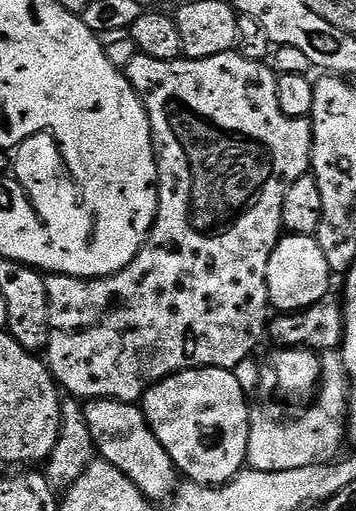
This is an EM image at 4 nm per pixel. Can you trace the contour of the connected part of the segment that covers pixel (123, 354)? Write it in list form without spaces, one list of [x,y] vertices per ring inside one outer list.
[[[231,50],[206,59],[182,57],[159,61],[155,57],[139,53],[123,69],[145,104],[153,130],[153,151],[157,155],[157,219],[135,261],[131,261],[131,265],[127,265],[119,273],[106,275],[104,279],[80,279],[70,275],[50,274],[45,280],[49,298],[47,366],[58,384],[66,392],[69,390],[68,394],[78,401],[114,399],[120,403],[140,404],[147,389],[154,387],[168,375],[190,371],[192,367],[237,368],[244,359],[254,354],[253,350],[260,345],[261,338],[266,338],[271,318],[267,265],[271,261],[271,253],[283,237],[283,197],[287,197],[287,189],[291,189],[291,185],[295,185],[295,181],[299,181],[299,177],[303,177],[311,167],[313,125],[308,118],[292,119],[283,113],[283,109],[279,109],[277,75],[268,62],[256,63],[245,55],[237,54],[236,50]]]

